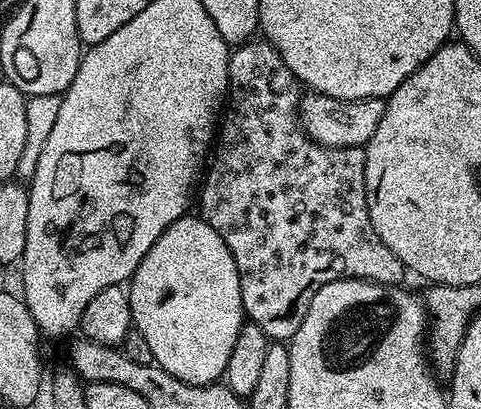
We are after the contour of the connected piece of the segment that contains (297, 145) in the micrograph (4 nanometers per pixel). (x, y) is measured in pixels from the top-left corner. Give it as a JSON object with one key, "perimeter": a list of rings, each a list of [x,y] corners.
{"perimeter":[[[250,41],[239,46],[230,56],[228,102],[225,104],[224,118],[221,120],[220,130],[217,132],[216,142],[212,147],[212,158],[209,160],[204,178],[200,183],[200,203],[202,199],[200,215],[201,218],[208,221],[208,225],[212,225],[212,229],[216,229],[216,233],[220,233],[220,237],[224,237],[224,245],[228,245],[228,249],[236,261],[245,318],[249,322],[260,325],[260,329],[264,329],[264,333],[270,340],[289,341],[296,333],[296,329],[300,329],[300,321],[304,321],[304,313],[308,309],[312,297],[316,297],[316,293],[320,293],[320,289],[324,289],[324,285],[341,279],[366,279],[370,283],[383,283],[392,287],[401,284],[402,278],[407,278],[408,272],[400,261],[400,257],[396,257],[396,253],[392,253],[392,249],[388,249],[388,245],[384,245],[380,241],[380,237],[372,225],[372,217],[368,217],[368,197],[364,181],[365,147],[325,147],[310,138],[302,130],[300,122],[298,110],[304,91],[298,79],[292,73],[292,69],[288,69],[288,65],[284,63],[284,57],[280,57],[280,53],[276,53],[273,45],[265,41],[254,42]]]}

